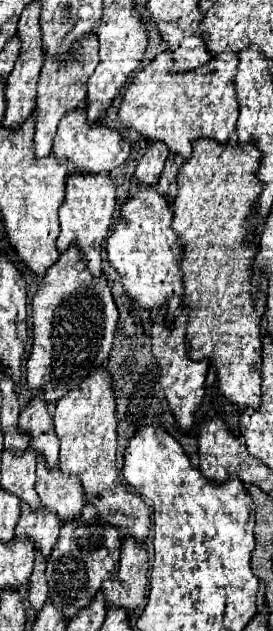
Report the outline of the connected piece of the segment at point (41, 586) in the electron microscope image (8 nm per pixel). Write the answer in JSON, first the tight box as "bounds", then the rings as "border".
{"bounds":[28,552,48,612],"border":[[[36,552],[36,560],[34,560],[34,572],[30,576],[30,584],[28,584],[28,600],[34,608],[34,612],[40,612],[44,602],[46,602],[46,594],[48,594],[48,584],[44,578],[44,568],[46,568],[46,560],[44,556],[40,556],[40,552]]]}

